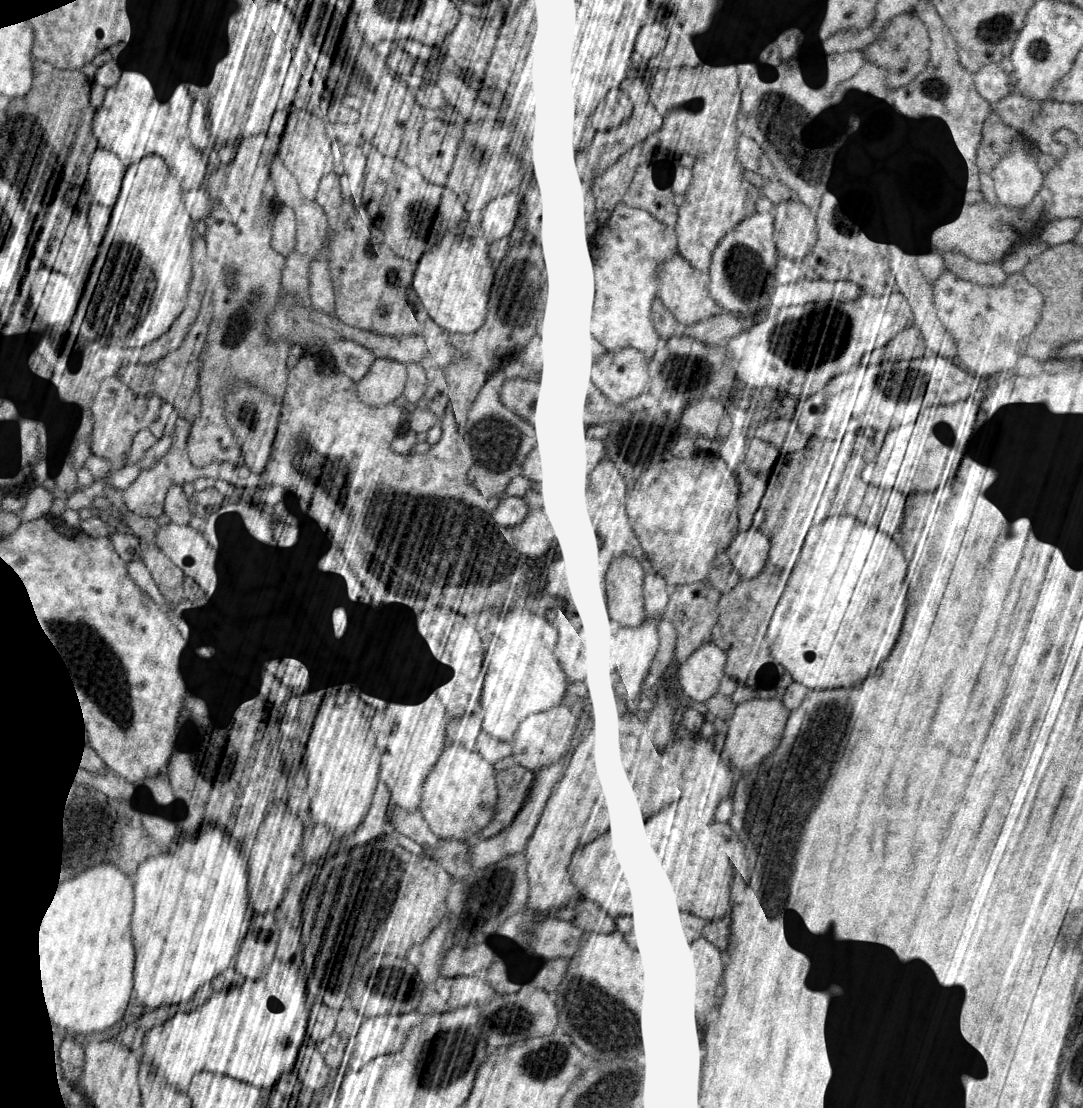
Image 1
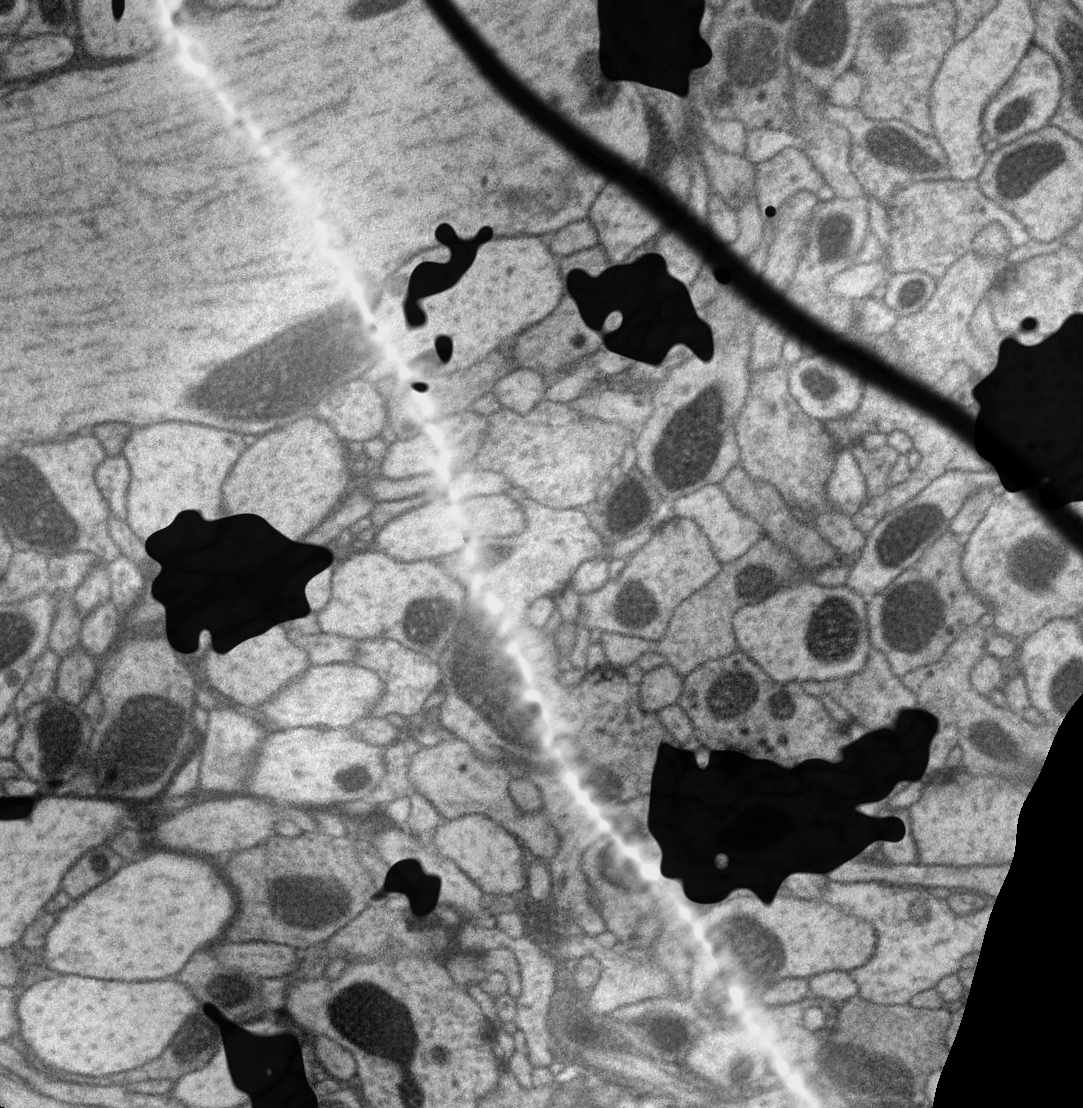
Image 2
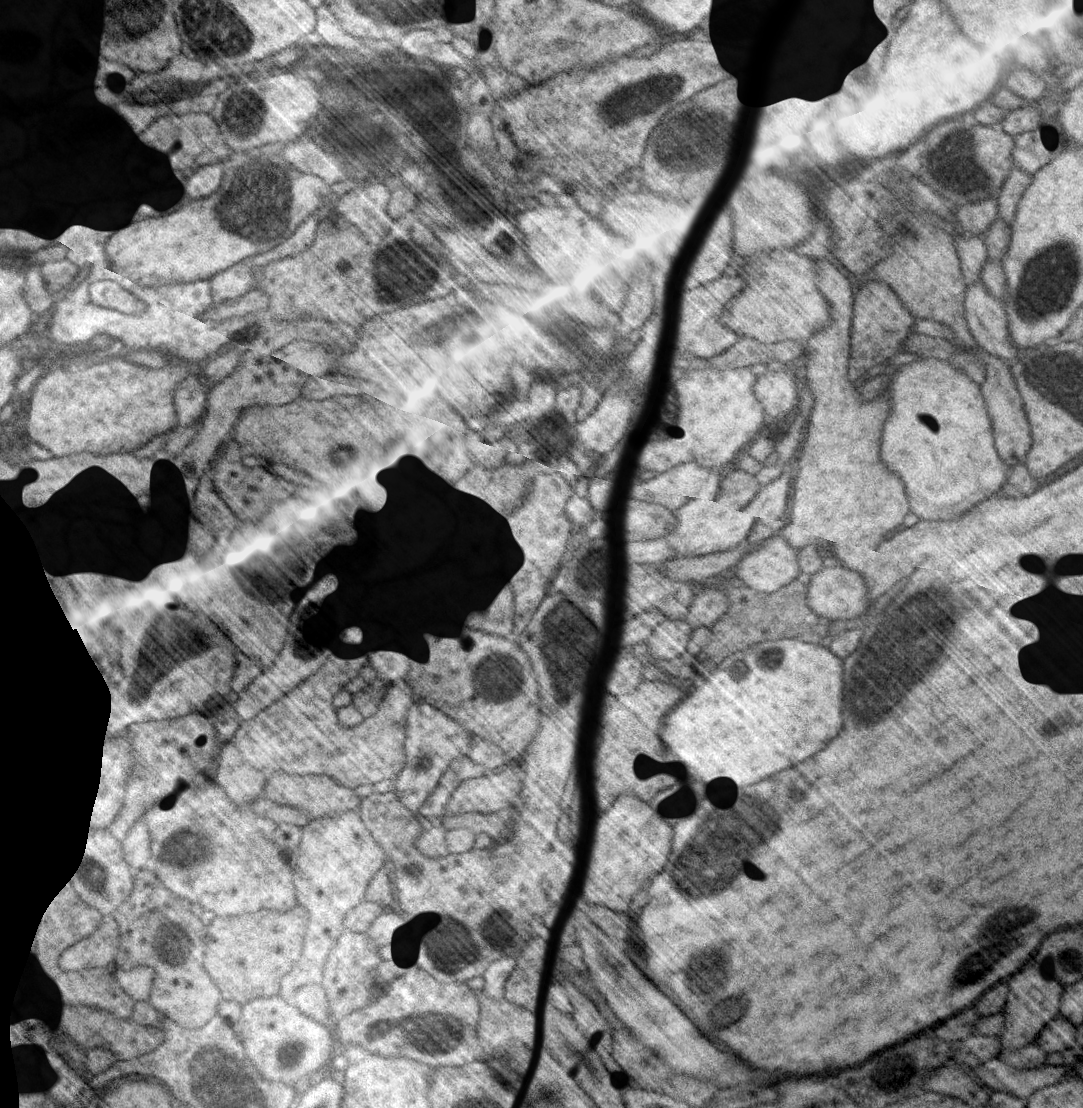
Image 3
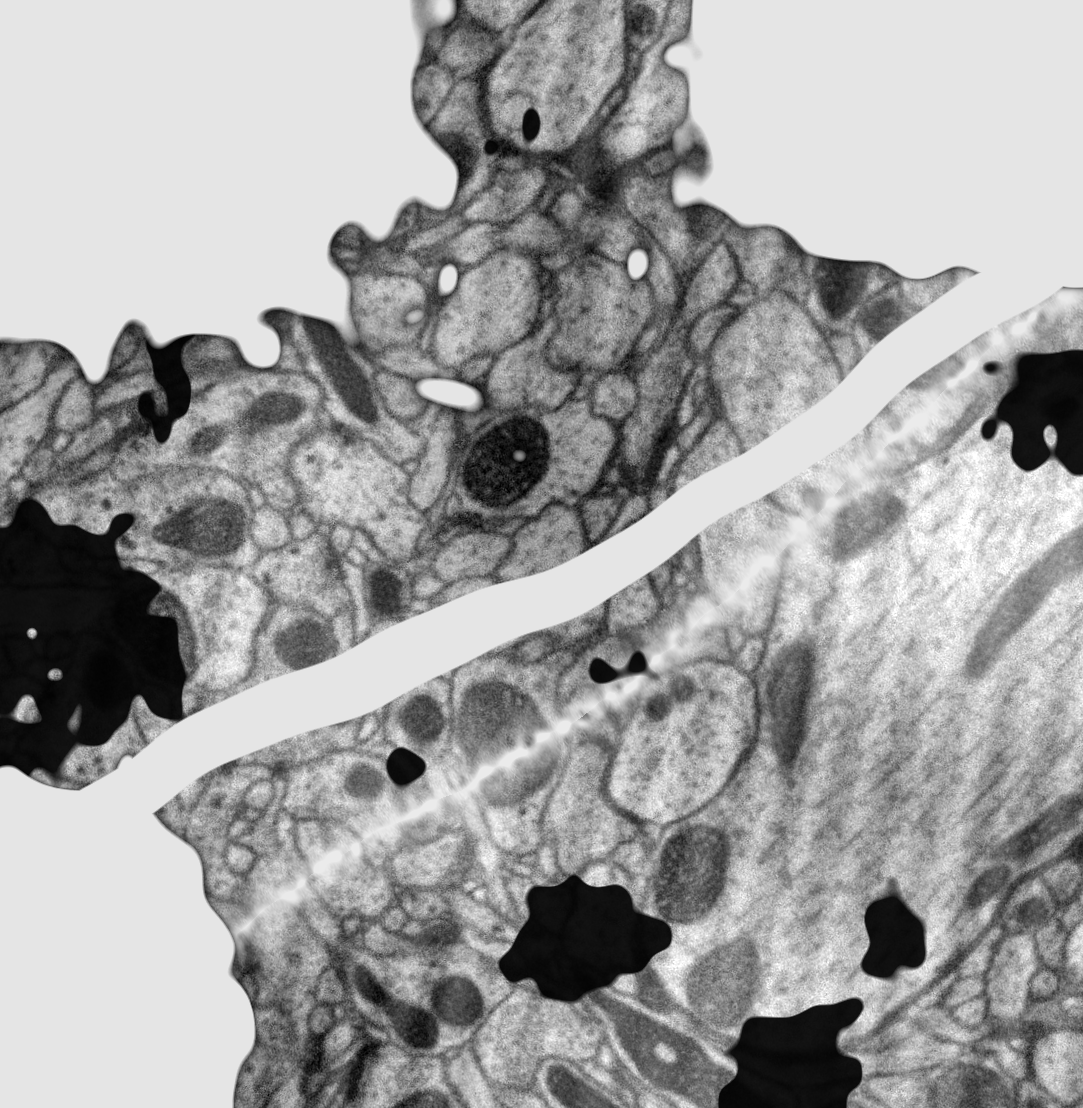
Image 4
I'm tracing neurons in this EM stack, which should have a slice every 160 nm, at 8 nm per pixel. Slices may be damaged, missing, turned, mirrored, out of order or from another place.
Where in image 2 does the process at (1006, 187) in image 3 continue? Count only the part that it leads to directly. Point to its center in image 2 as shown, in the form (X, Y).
(39, 686)

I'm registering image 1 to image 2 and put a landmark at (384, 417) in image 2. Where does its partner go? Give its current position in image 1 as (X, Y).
(739, 684)

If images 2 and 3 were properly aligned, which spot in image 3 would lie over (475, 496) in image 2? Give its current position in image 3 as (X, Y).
(685, 538)

